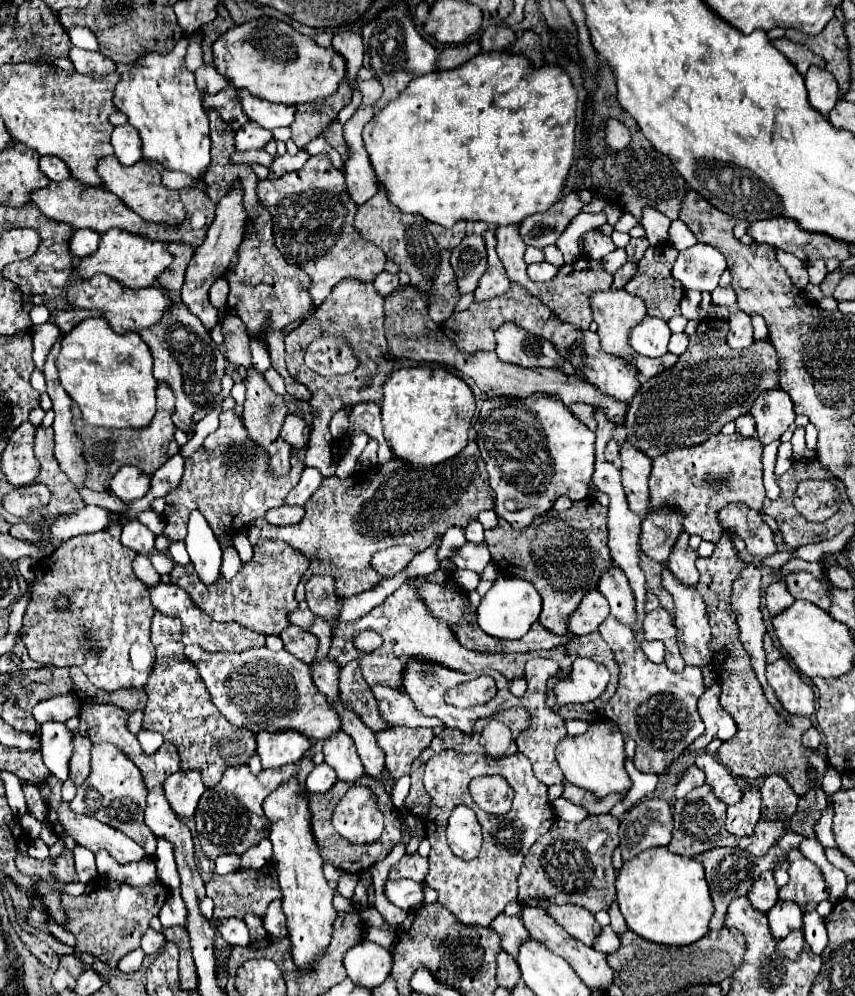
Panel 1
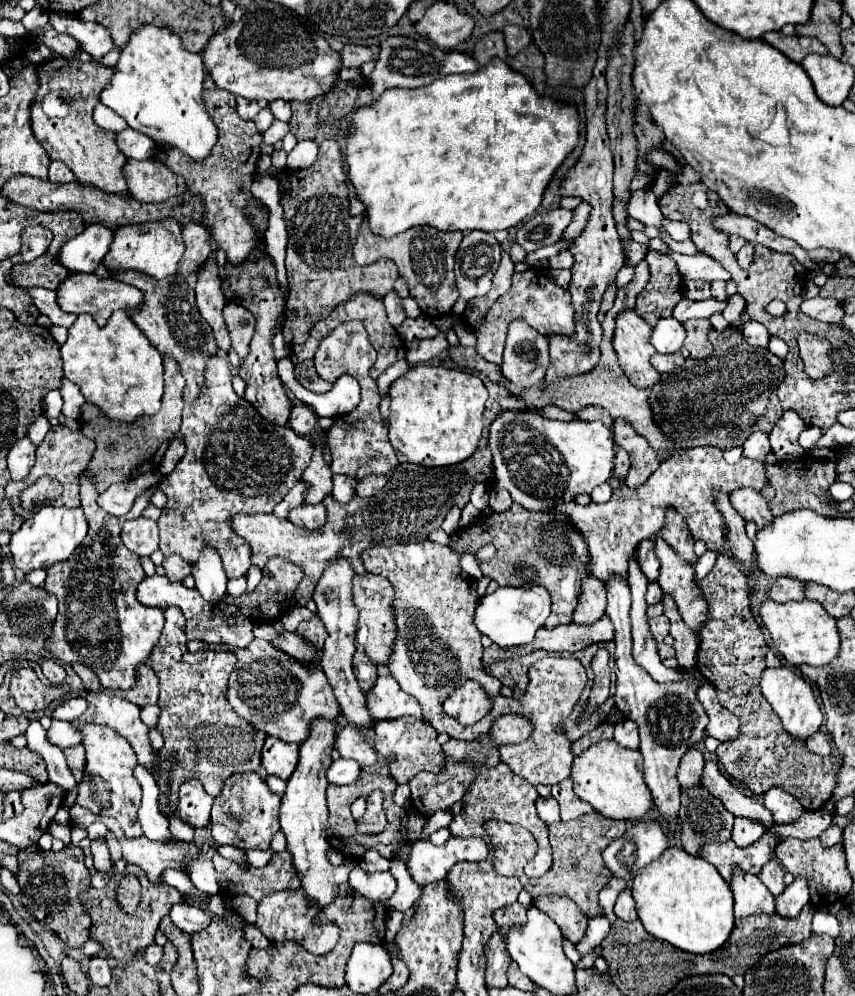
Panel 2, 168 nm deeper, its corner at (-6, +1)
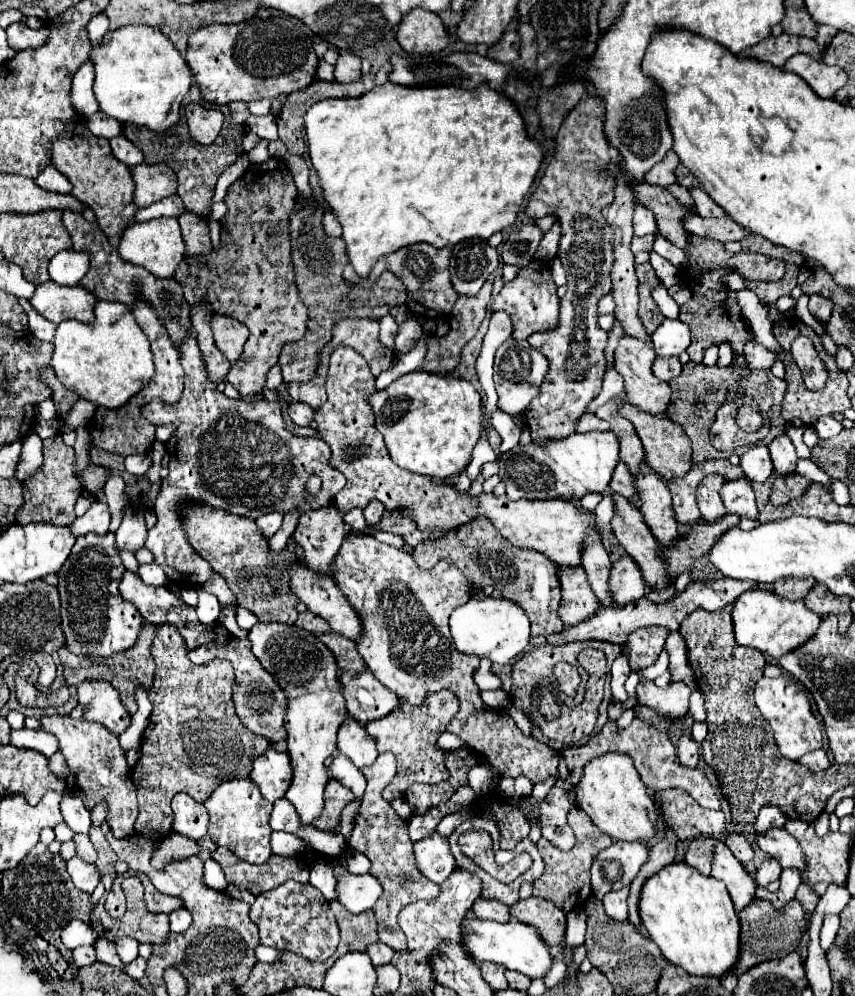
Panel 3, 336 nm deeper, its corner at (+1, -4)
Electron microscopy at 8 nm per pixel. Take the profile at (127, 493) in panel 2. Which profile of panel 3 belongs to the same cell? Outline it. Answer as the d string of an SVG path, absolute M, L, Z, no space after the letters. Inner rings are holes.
M93 502L91 508L81 518L75 518L75 522L71 524L71 532L73 532L75 538L79 538L83 534L89 534L89 532L93 532L93 534L107 534L109 522L111 522L109 506Z

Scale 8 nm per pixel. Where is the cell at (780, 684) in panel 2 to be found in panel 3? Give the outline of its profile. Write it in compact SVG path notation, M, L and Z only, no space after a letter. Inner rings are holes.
M779 676L779 678L761 678L755 688L755 702L761 714L769 720L775 736L775 744L781 752L781 756L789 760L799 760L803 754L817 750L823 746L823 734L821 734L821 724L811 712L811 704L803 692L803 688L791 680L789 676Z

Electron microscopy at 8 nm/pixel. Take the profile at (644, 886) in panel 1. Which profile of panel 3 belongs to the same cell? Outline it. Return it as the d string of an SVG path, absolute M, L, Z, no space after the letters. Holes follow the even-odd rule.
M675 862L673 866L665 866L659 874L653 874L651 880L645 882L643 894L639 900L643 928L649 938L659 946L661 954L675 966L681 966L691 976L701 978L725 978L735 964L739 962L739 918L733 908L733 902L727 894L723 882L699 874L699 870L689 868L685 862Z

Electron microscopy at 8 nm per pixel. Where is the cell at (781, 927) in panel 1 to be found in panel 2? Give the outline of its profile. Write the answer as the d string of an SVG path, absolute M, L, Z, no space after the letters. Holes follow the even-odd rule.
M796 877L792 885L788 885L782 895L776 897L776 913L784 919L796 919L802 907L808 903L808 885L806 879Z

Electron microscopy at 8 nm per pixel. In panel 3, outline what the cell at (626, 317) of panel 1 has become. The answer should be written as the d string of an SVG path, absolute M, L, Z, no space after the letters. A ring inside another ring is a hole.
M623 336L619 340L617 350L615 350L615 368L625 380L625 394L627 394L627 402L631 406L635 406L635 408L639 408L647 414L653 414L653 416L665 416L667 408L669 408L669 402L671 402L671 388L669 388L667 382L659 380L651 372L655 356L657 354L655 354L651 344L645 344L645 342L639 342L635 338Z

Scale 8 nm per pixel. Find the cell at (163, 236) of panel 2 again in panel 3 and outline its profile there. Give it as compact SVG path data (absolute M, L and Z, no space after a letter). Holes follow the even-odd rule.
M163 216L163 218L153 218L147 222L135 222L121 238L119 256L125 262L147 268L157 278L171 278L175 274L179 262L185 258L185 242L183 242L177 218Z

